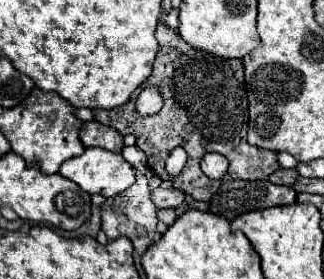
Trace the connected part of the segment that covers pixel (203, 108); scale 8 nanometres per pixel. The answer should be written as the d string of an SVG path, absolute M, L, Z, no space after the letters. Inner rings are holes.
M159 22L157 32L159 52L153 64L151 76L137 88L141 92L145 86L159 86L163 92L163 108L155 116L141 116L135 110L135 100L139 94L133 94L129 102L111 110L93 110L95 120L101 124L113 126L121 134L137 136L137 148L147 154L149 168L163 180L171 180L175 188L193 196L195 200L205 200L221 188L221 184L231 180L265 180L271 172L279 168L275 160L275 152L251 146L247 142L247 90L243 78L243 62L241 60L223 60L213 54L195 50L187 46L181 36L169 30L163 22ZM181 146L189 160L179 176L171 176L165 170L165 160L173 148ZM205 152L219 152L229 160L229 170L221 180L211 180L203 174L199 160Z

